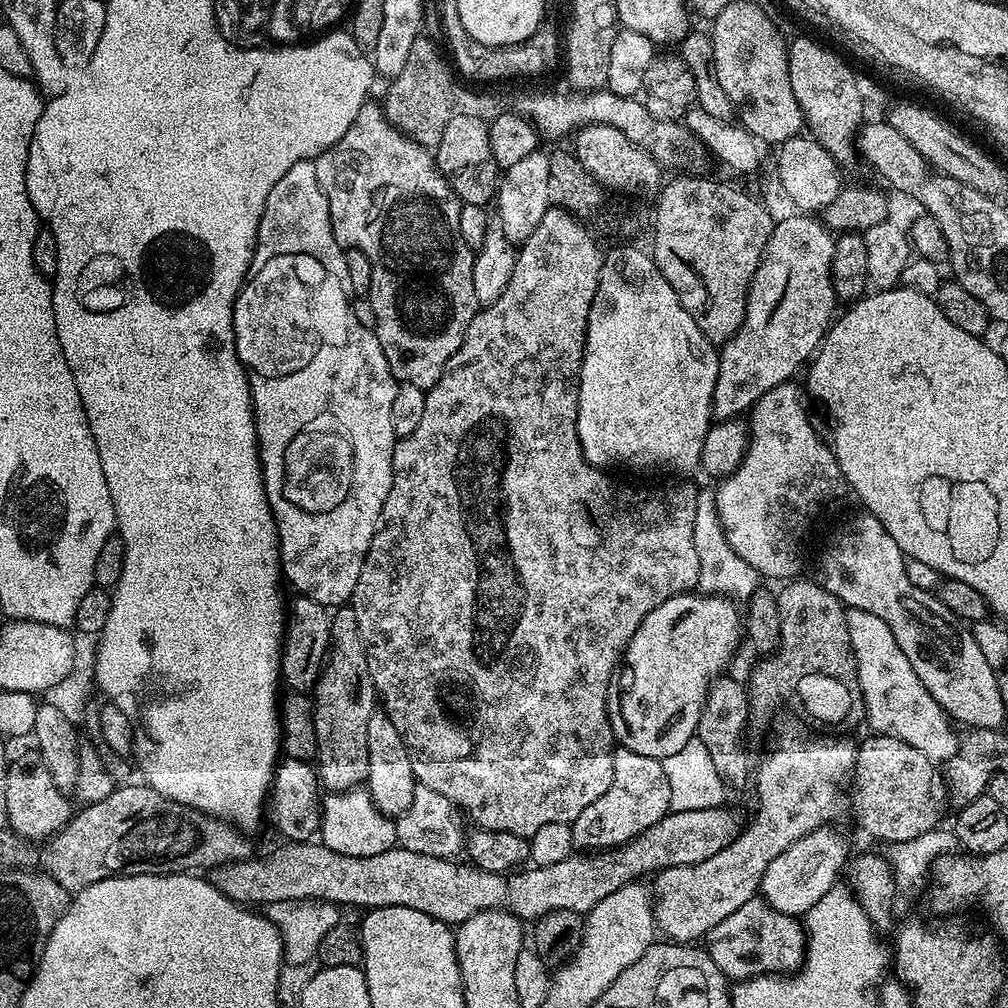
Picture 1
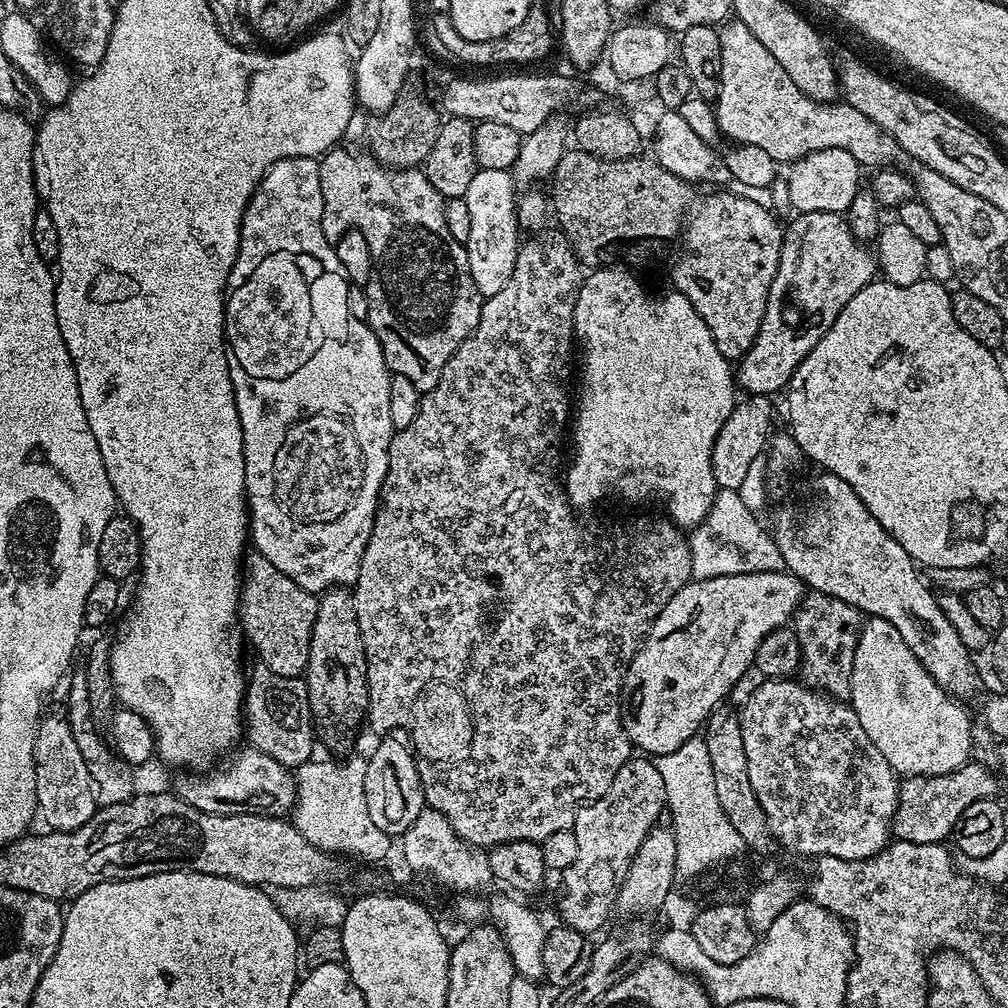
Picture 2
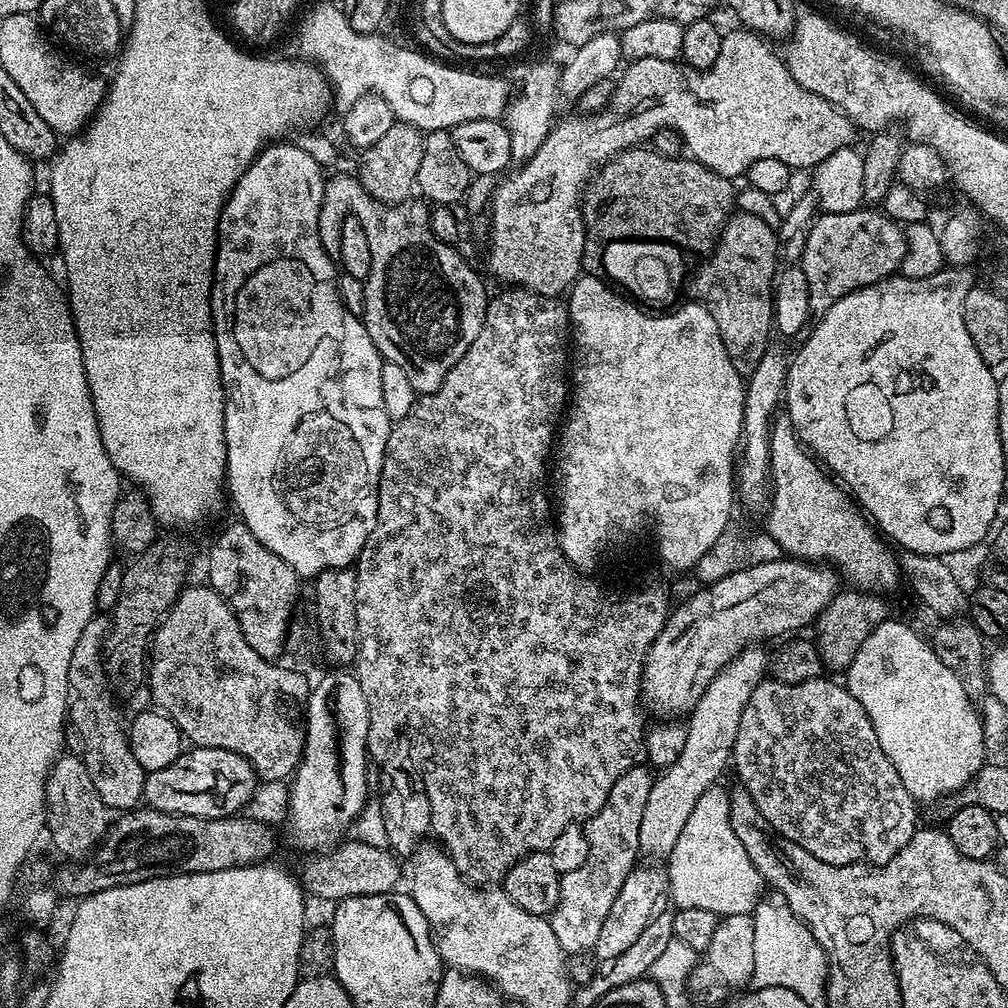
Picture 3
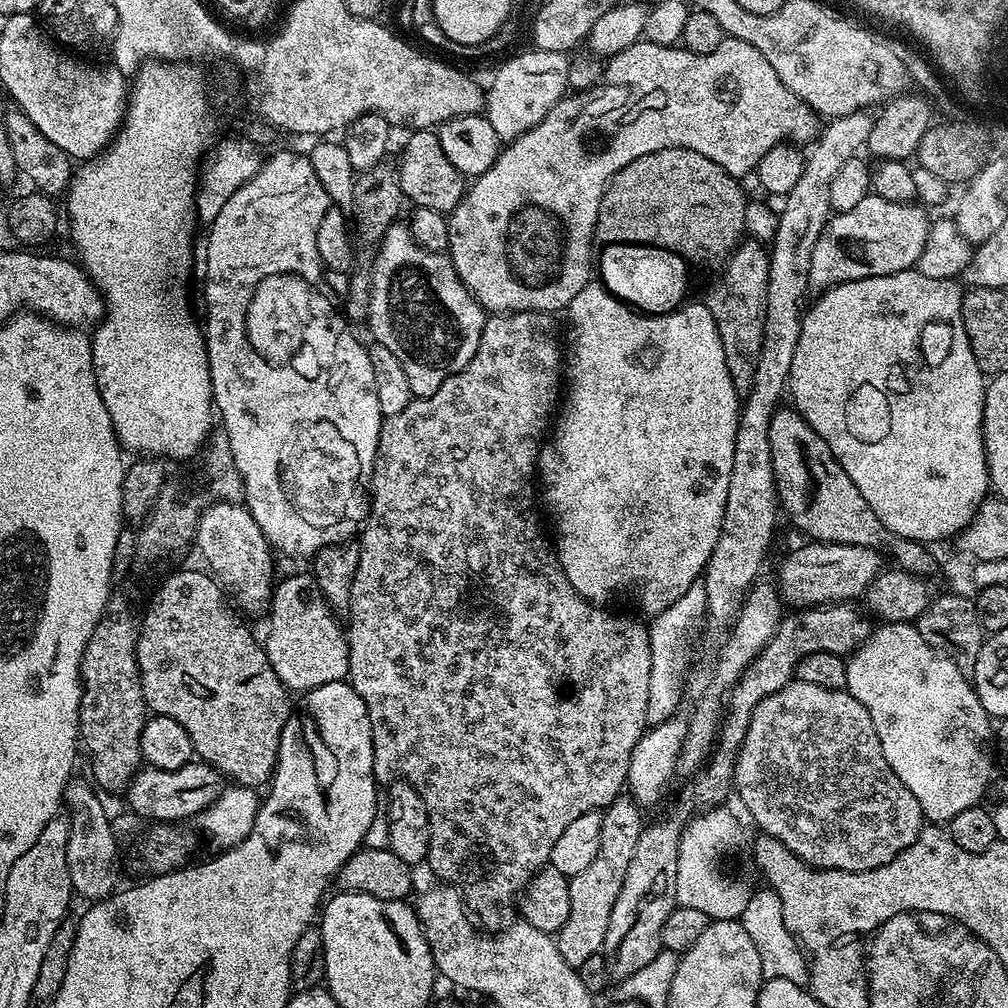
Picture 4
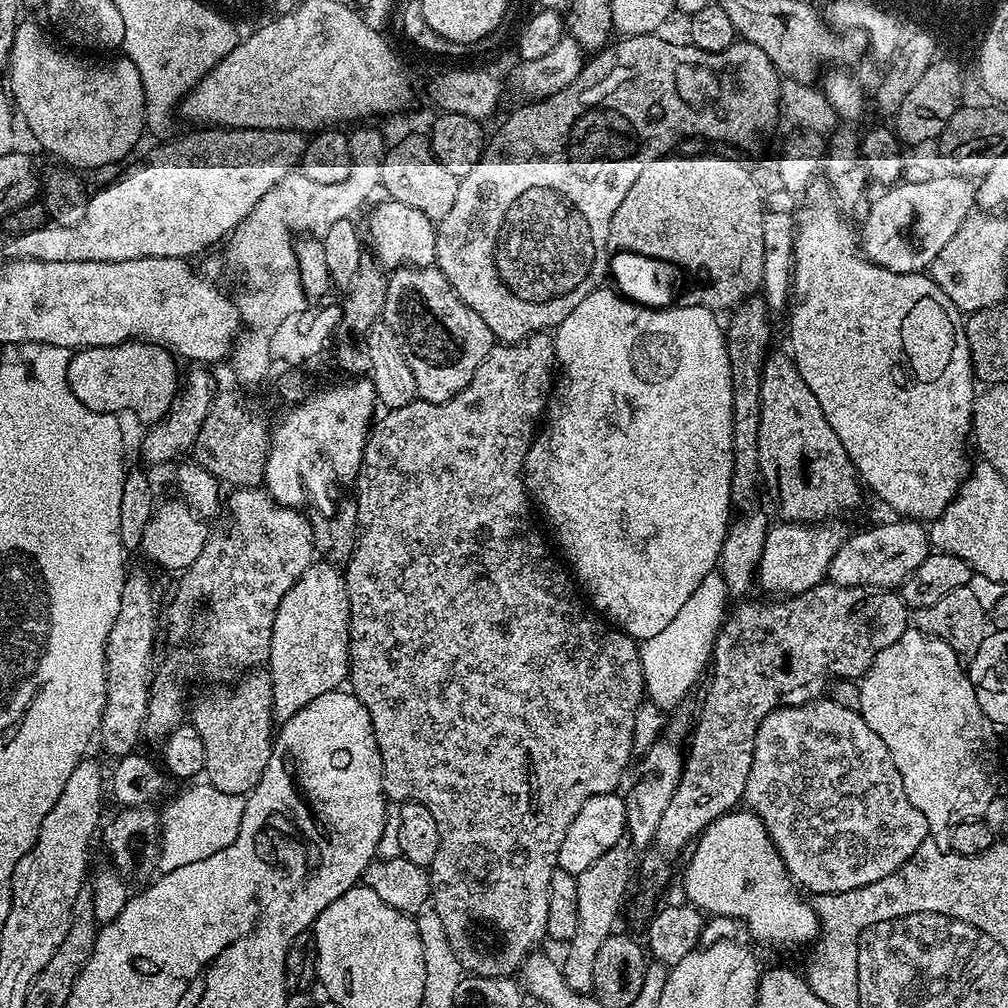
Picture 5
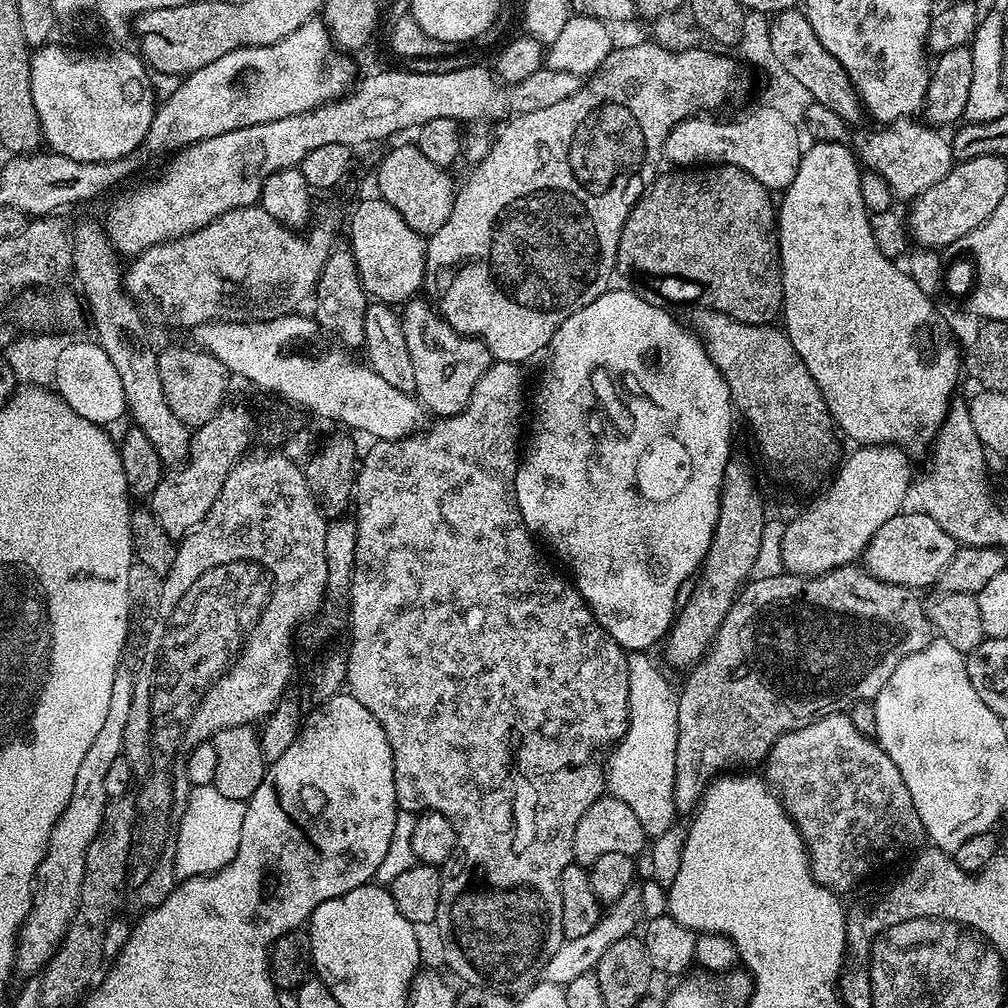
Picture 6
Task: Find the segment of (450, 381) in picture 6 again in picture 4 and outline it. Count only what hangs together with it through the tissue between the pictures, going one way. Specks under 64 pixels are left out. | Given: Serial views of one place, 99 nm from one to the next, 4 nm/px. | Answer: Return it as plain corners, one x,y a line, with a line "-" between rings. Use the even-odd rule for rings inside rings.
394,222
388,227
372,261
372,295
366,307
366,319
372,331
371,339
386,346
386,350
390,350
390,354
402,362
402,370
406,370
413,397
419,398
434,394
434,390
438,390
448,376
462,371
470,358
474,358
482,338
486,309
457,274
452,257
444,252
426,250
413,238
411,227
407,223
400,223

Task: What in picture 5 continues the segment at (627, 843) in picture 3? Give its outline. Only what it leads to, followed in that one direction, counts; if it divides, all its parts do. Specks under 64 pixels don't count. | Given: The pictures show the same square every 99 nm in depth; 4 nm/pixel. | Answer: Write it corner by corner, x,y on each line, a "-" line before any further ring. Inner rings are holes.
627,843
616,844
590,870
582,870
582,874
576,877
578,886
578,930
574,930
574,938
567,941
568,957
562,960
562,971
566,978
566,984
570,990
592,992
594,986
594,954
602,942
606,942
608,936
613,935
616,924
616,915
624,904
624,895
628,892
628,883
632,880
632,868
634,872
634,853

